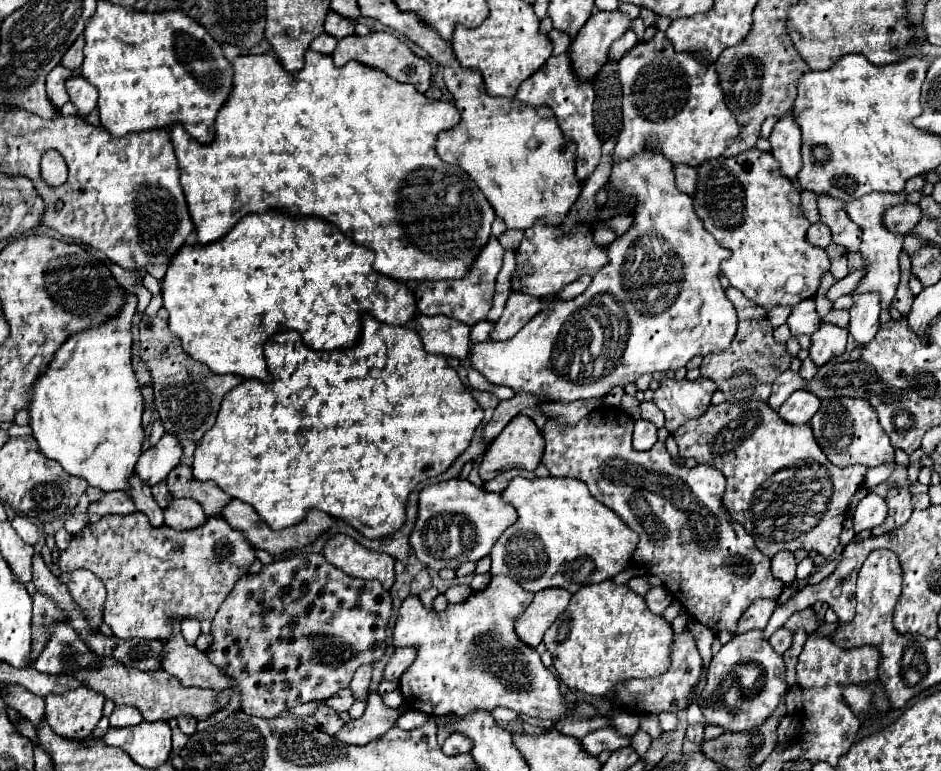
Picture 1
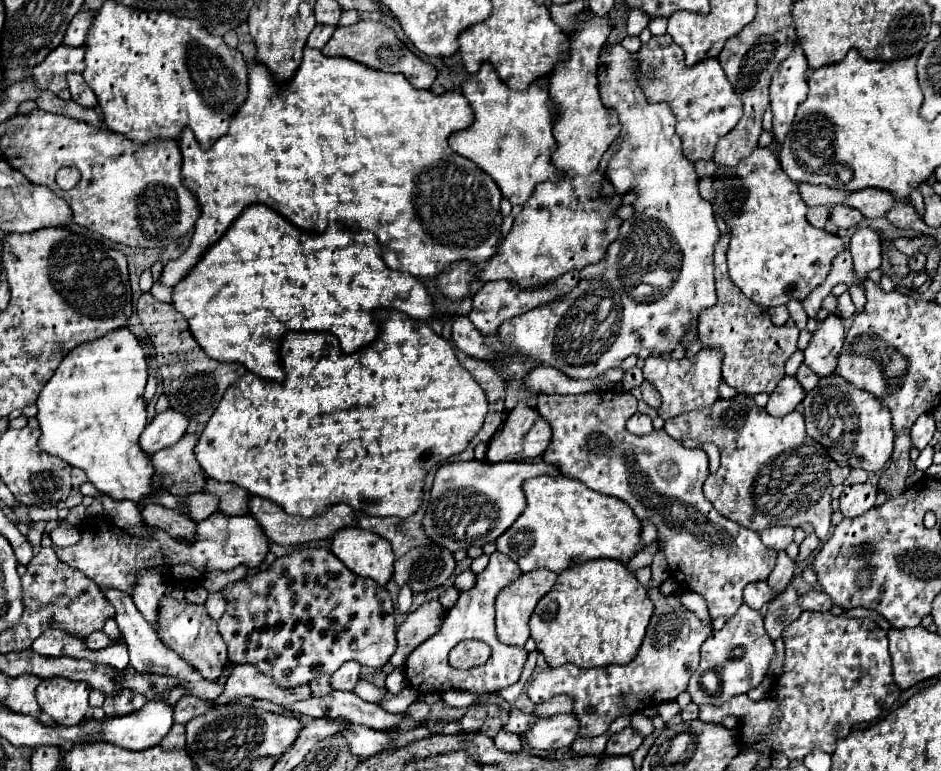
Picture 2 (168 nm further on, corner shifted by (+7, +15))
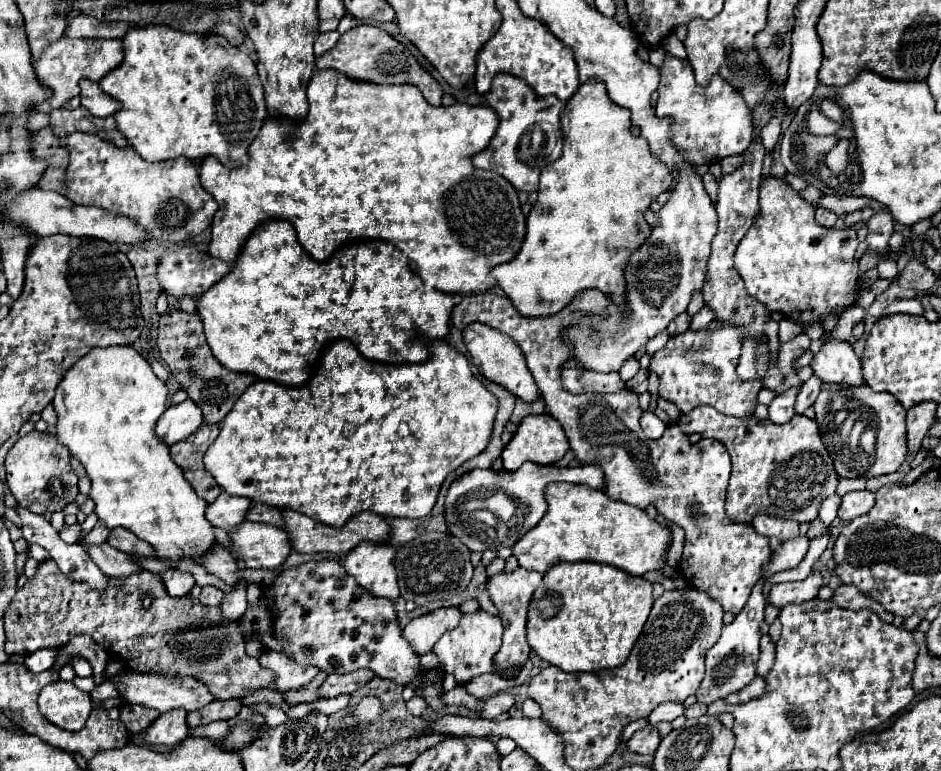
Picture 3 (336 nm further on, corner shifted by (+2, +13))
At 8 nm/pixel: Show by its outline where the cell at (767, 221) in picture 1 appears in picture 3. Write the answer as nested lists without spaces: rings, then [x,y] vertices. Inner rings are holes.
[[[766,176],[760,182],[760,212],[754,218],[750,230],[742,238],[734,254],[734,268],[746,284],[746,292],[762,302],[768,312],[782,312],[788,318],[808,326],[820,322],[826,314],[838,312],[842,306],[854,302],[852,292],[856,288],[858,262],[856,262],[856,230],[854,228],[824,228],[814,220],[814,206],[806,202],[786,180]]]

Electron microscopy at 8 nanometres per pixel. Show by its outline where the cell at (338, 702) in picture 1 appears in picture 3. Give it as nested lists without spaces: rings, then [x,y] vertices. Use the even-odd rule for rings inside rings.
[[[318,672],[318,676],[310,682],[310,684],[306,684],[306,686],[302,686],[302,690],[290,690],[290,694],[284,694],[284,698],[286,700],[290,700],[290,704],[292,702],[314,702],[314,700],[318,700],[320,696],[318,696],[318,688],[322,686],[322,682],[326,680],[326,674],[322,674],[322,672]]]

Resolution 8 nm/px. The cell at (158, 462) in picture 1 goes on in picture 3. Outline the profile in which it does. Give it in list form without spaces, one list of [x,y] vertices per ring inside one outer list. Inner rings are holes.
[[[184,400],[176,406],[170,406],[160,420],[156,422],[156,436],[172,446],[178,440],[186,440],[192,432],[196,432],[202,424],[202,410],[194,406],[194,402]]]

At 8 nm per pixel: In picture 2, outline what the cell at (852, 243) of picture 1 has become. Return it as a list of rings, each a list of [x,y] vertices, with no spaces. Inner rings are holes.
[[[835,206],[831,212],[831,222],[837,228],[851,228],[851,226],[857,226],[861,220],[863,220],[863,214],[849,206]]]

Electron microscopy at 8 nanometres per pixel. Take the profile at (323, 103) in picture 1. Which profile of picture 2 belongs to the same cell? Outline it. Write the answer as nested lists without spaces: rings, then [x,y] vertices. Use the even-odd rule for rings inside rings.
[[[305,48],[303,62],[301,62],[299,70],[291,78],[291,82],[287,82],[281,90],[275,88],[269,70],[265,66],[257,64],[255,60],[251,60],[249,62],[249,98],[245,100],[245,104],[235,114],[229,134],[221,136],[209,150],[203,150],[199,146],[199,142],[195,140],[193,132],[189,128],[183,130],[183,136],[179,140],[179,148],[181,148],[181,154],[183,154],[183,170],[181,170],[181,174],[183,174],[185,186],[197,196],[197,200],[201,204],[201,216],[199,216],[199,220],[195,224],[195,234],[193,234],[189,250],[183,252],[177,260],[165,264],[165,270],[163,270],[163,276],[161,276],[161,284],[167,284],[167,286],[179,284],[191,272],[191,268],[197,264],[197,260],[207,252],[207,248],[217,244],[217,240],[227,232],[227,228],[237,220],[237,216],[247,206],[257,204],[257,202],[273,208],[275,212],[285,216],[291,224],[295,224],[297,228],[307,230],[307,232],[325,232],[325,228],[331,222],[341,222],[347,228],[373,230],[377,234],[377,238],[379,238],[381,248],[383,248],[385,264],[389,268],[393,268],[393,270],[407,272],[407,274],[417,276],[417,278],[435,278],[451,262],[459,262],[459,260],[469,260],[469,264],[473,264],[473,266],[479,266],[479,264],[487,262],[497,252],[497,244],[501,240],[503,214],[501,214],[501,206],[499,204],[501,204],[503,196],[501,196],[501,190],[497,188],[495,180],[489,174],[485,174],[475,162],[471,162],[467,158],[461,158],[461,156],[453,156],[453,150],[447,144],[447,140],[449,140],[449,136],[453,132],[465,130],[465,128],[469,128],[469,124],[473,124],[473,110],[471,110],[471,106],[469,106],[469,102],[465,100],[463,94],[447,92],[443,96],[435,96],[429,90],[413,88],[409,84],[409,80],[405,80],[405,76],[377,72],[373,68],[365,68],[363,64],[357,64],[357,62],[345,60],[345,58],[329,58],[329,56],[323,56],[321,50]]]

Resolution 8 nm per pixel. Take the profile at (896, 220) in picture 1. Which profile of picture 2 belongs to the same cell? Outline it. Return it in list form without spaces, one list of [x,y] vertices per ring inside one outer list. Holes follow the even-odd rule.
[[[863,188],[861,192],[853,192],[847,200],[847,206],[859,210],[867,218],[881,218],[895,204],[895,198],[889,192],[881,192],[877,188]]]

